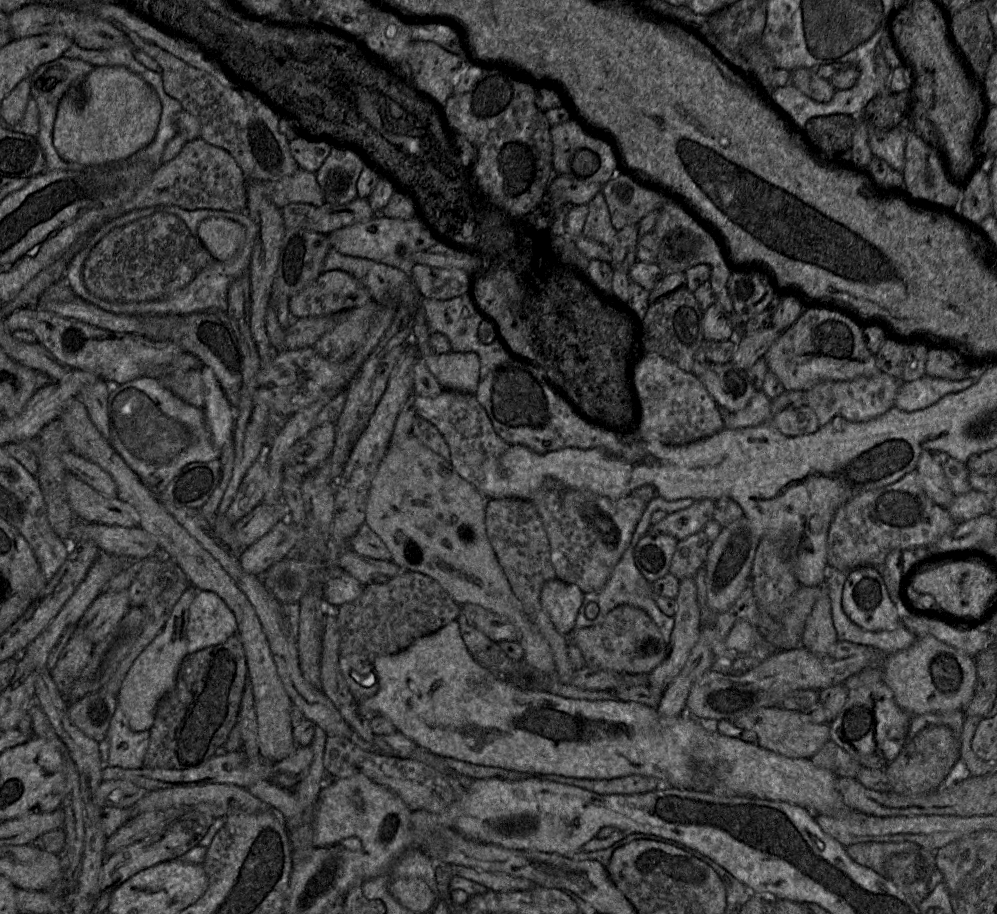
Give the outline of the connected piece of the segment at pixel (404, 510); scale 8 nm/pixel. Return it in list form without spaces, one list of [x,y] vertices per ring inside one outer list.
[[[417,415],[412,435],[399,444],[389,445],[379,465],[368,494],[365,523],[384,542],[391,553],[391,561],[402,571],[431,577],[459,605],[476,604],[506,618],[520,633],[525,663],[544,674],[555,674],[551,648],[524,612],[491,546],[485,525],[486,506],[487,498],[453,467],[450,448],[440,431]]]

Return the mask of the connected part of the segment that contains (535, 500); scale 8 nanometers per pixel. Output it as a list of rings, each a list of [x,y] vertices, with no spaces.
[[[541,489],[530,500],[535,505],[549,543],[558,579],[578,586],[584,594],[602,589],[625,550],[647,503],[633,494],[612,499],[587,490]]]

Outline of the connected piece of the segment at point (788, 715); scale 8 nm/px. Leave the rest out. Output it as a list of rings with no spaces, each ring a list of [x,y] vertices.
[[[780,706],[761,708],[743,714],[732,721],[737,727],[757,734],[757,744],[788,758],[806,758],[816,754],[830,740],[830,723],[814,724],[802,719],[801,712]]]

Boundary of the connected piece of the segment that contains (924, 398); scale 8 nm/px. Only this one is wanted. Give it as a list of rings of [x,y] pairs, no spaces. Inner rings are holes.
[[[969,377],[960,381],[950,381],[941,378],[922,378],[903,383],[895,398],[894,407],[913,412],[929,406],[945,395],[965,390],[978,381],[979,377]]]

